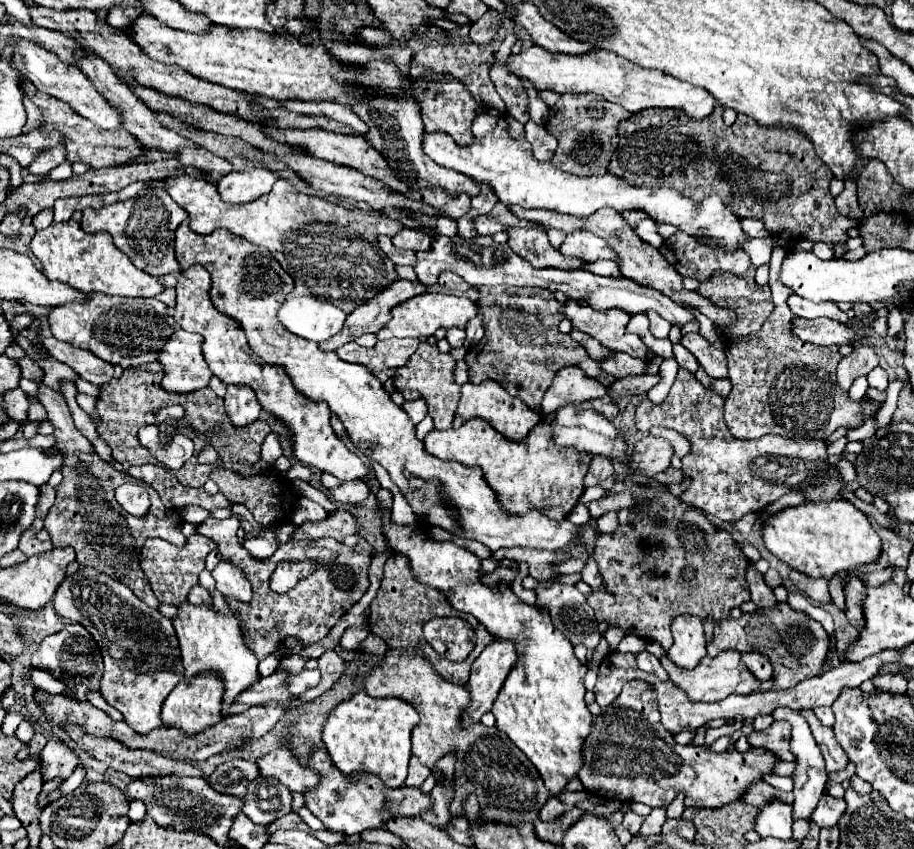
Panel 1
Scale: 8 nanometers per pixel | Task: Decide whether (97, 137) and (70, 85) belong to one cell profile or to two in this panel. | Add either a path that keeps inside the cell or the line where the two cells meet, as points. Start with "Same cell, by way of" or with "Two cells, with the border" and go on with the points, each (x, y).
Two cells, with the border (31, 81), (37, 90), (54, 96), (56, 99), (64, 100), (64, 103), (69, 103), (72, 111), (84, 116), (93, 124), (106, 129), (124, 128)

